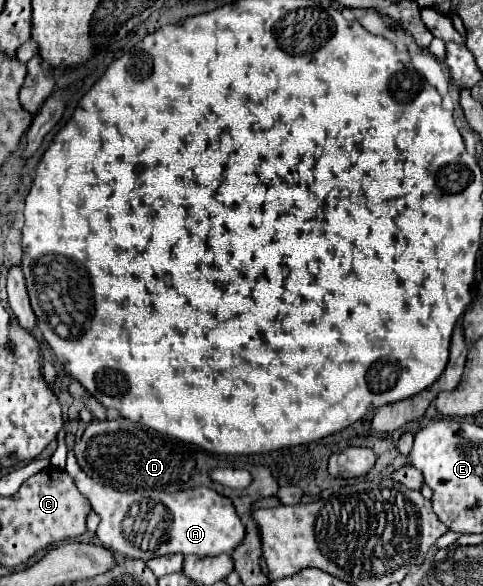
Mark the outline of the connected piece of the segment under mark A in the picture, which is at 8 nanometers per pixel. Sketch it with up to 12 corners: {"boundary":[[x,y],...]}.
{"boundary":[[64,470],[97,539],[143,561],[231,555],[245,525],[209,487],[119,493]]}

